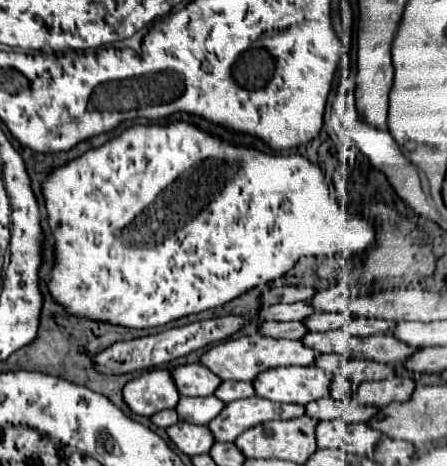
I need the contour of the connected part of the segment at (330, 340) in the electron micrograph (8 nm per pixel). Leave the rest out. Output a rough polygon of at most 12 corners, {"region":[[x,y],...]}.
{"region":[[344,330],[306,332],[300,342],[316,352],[342,354]]}

